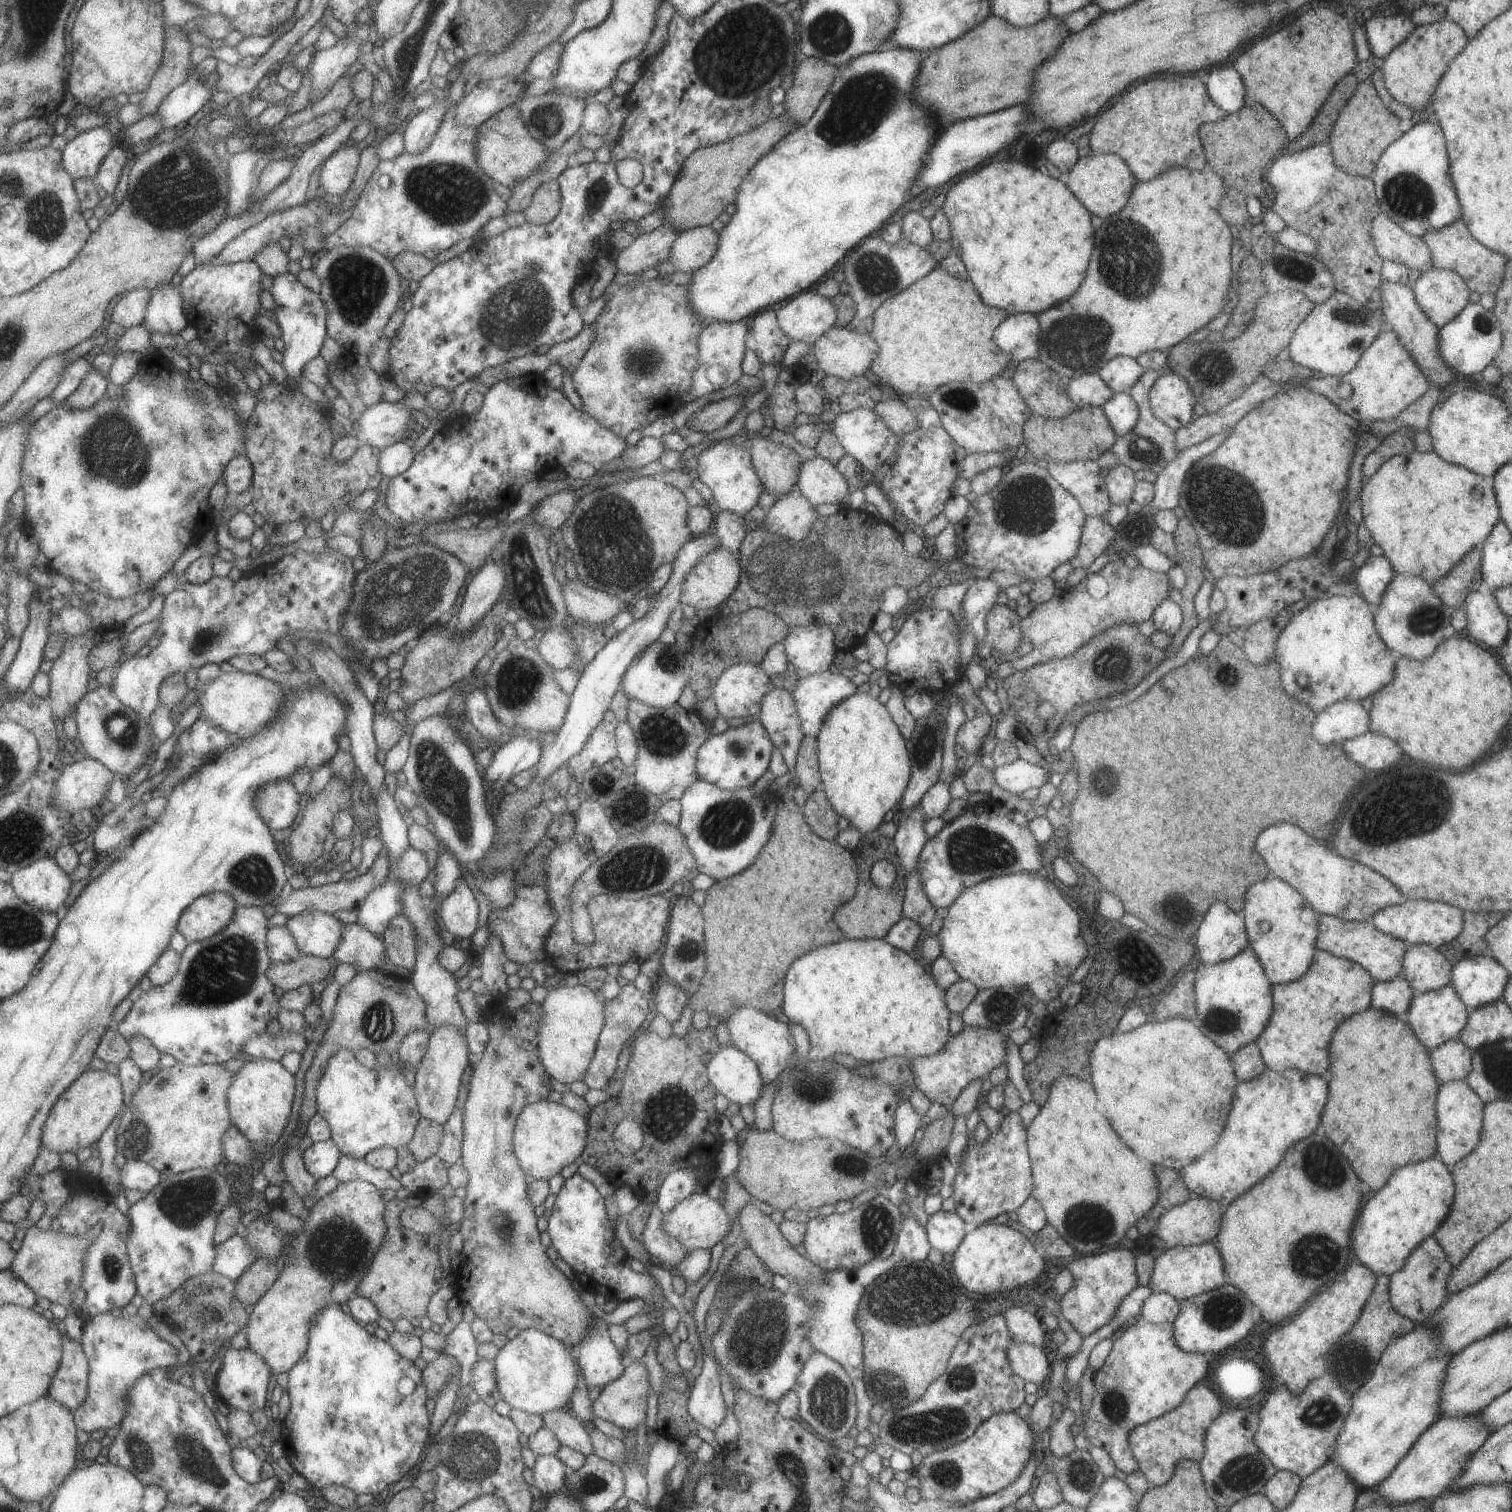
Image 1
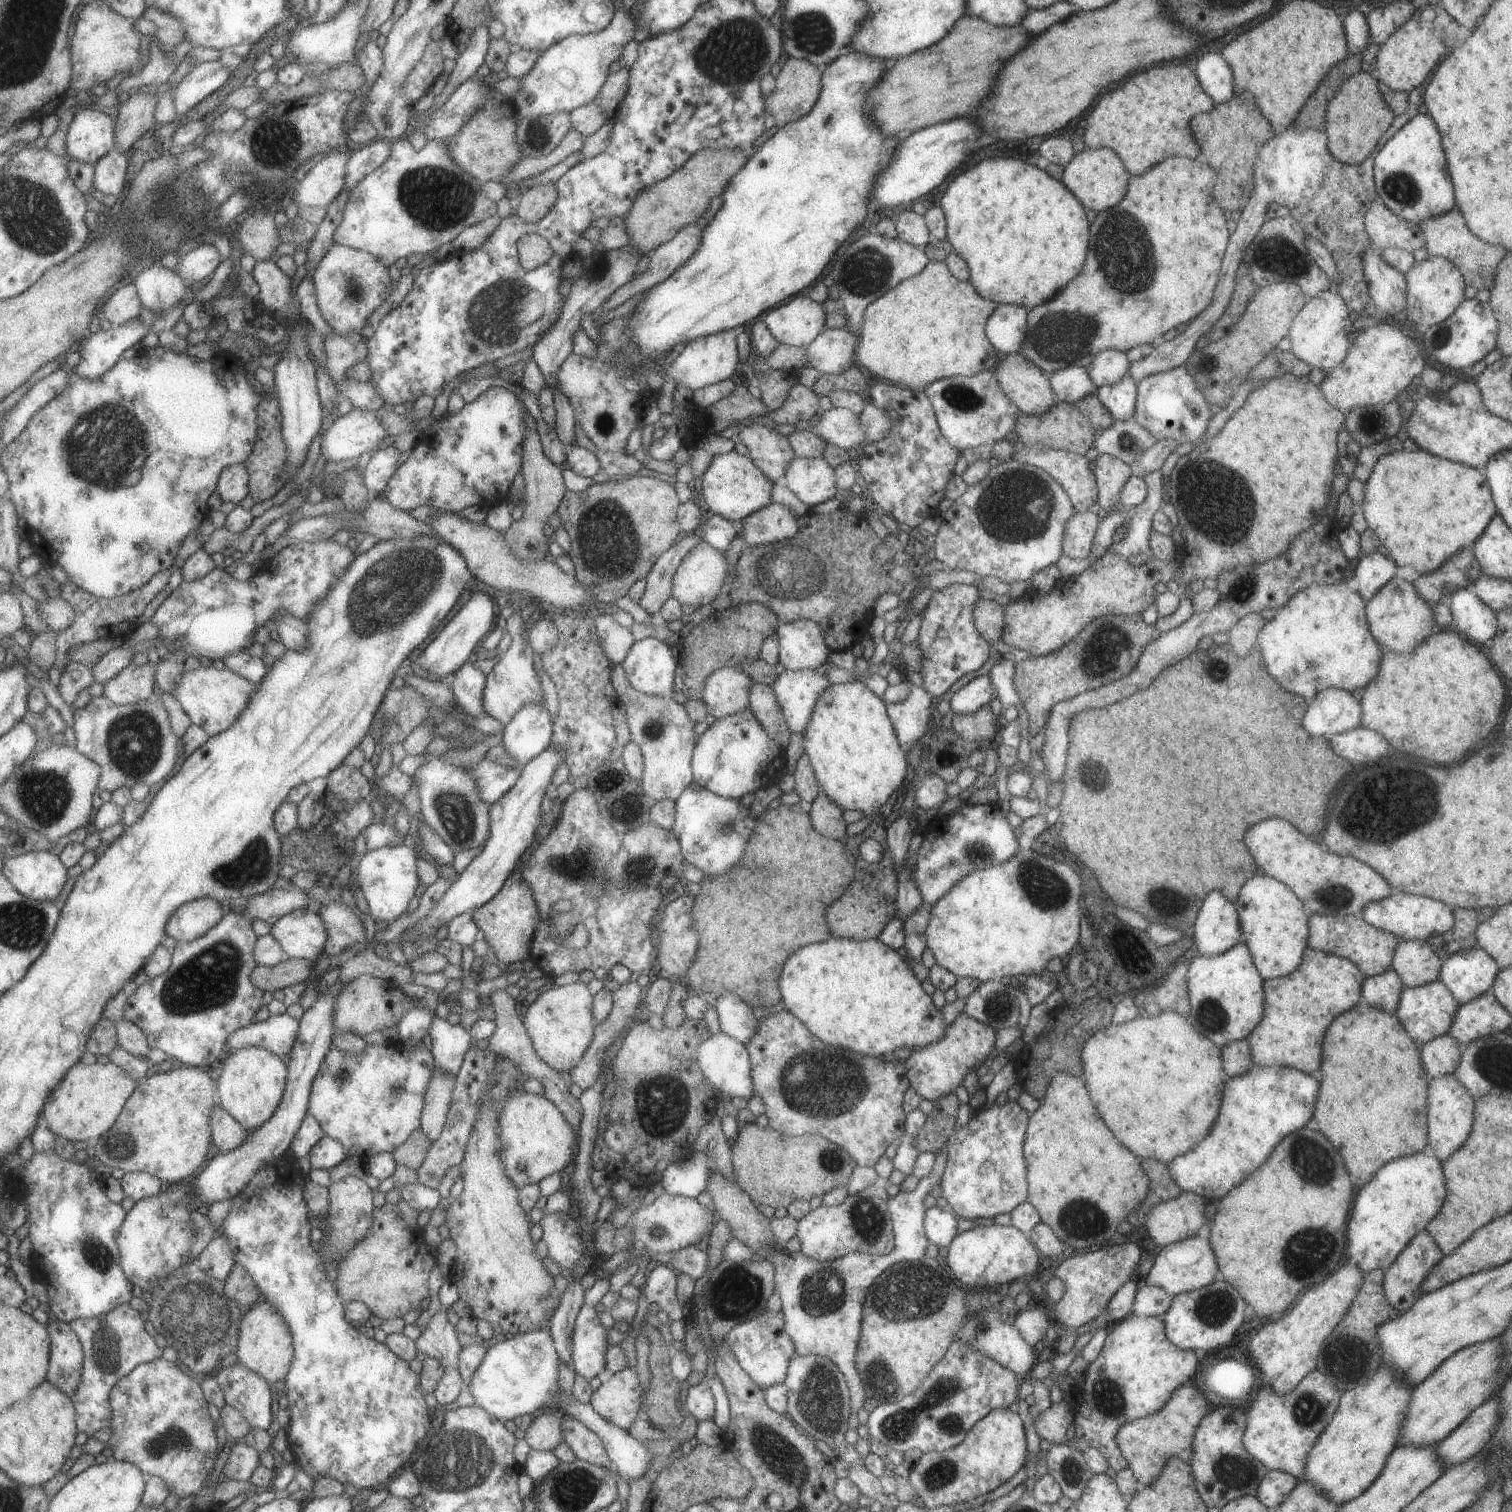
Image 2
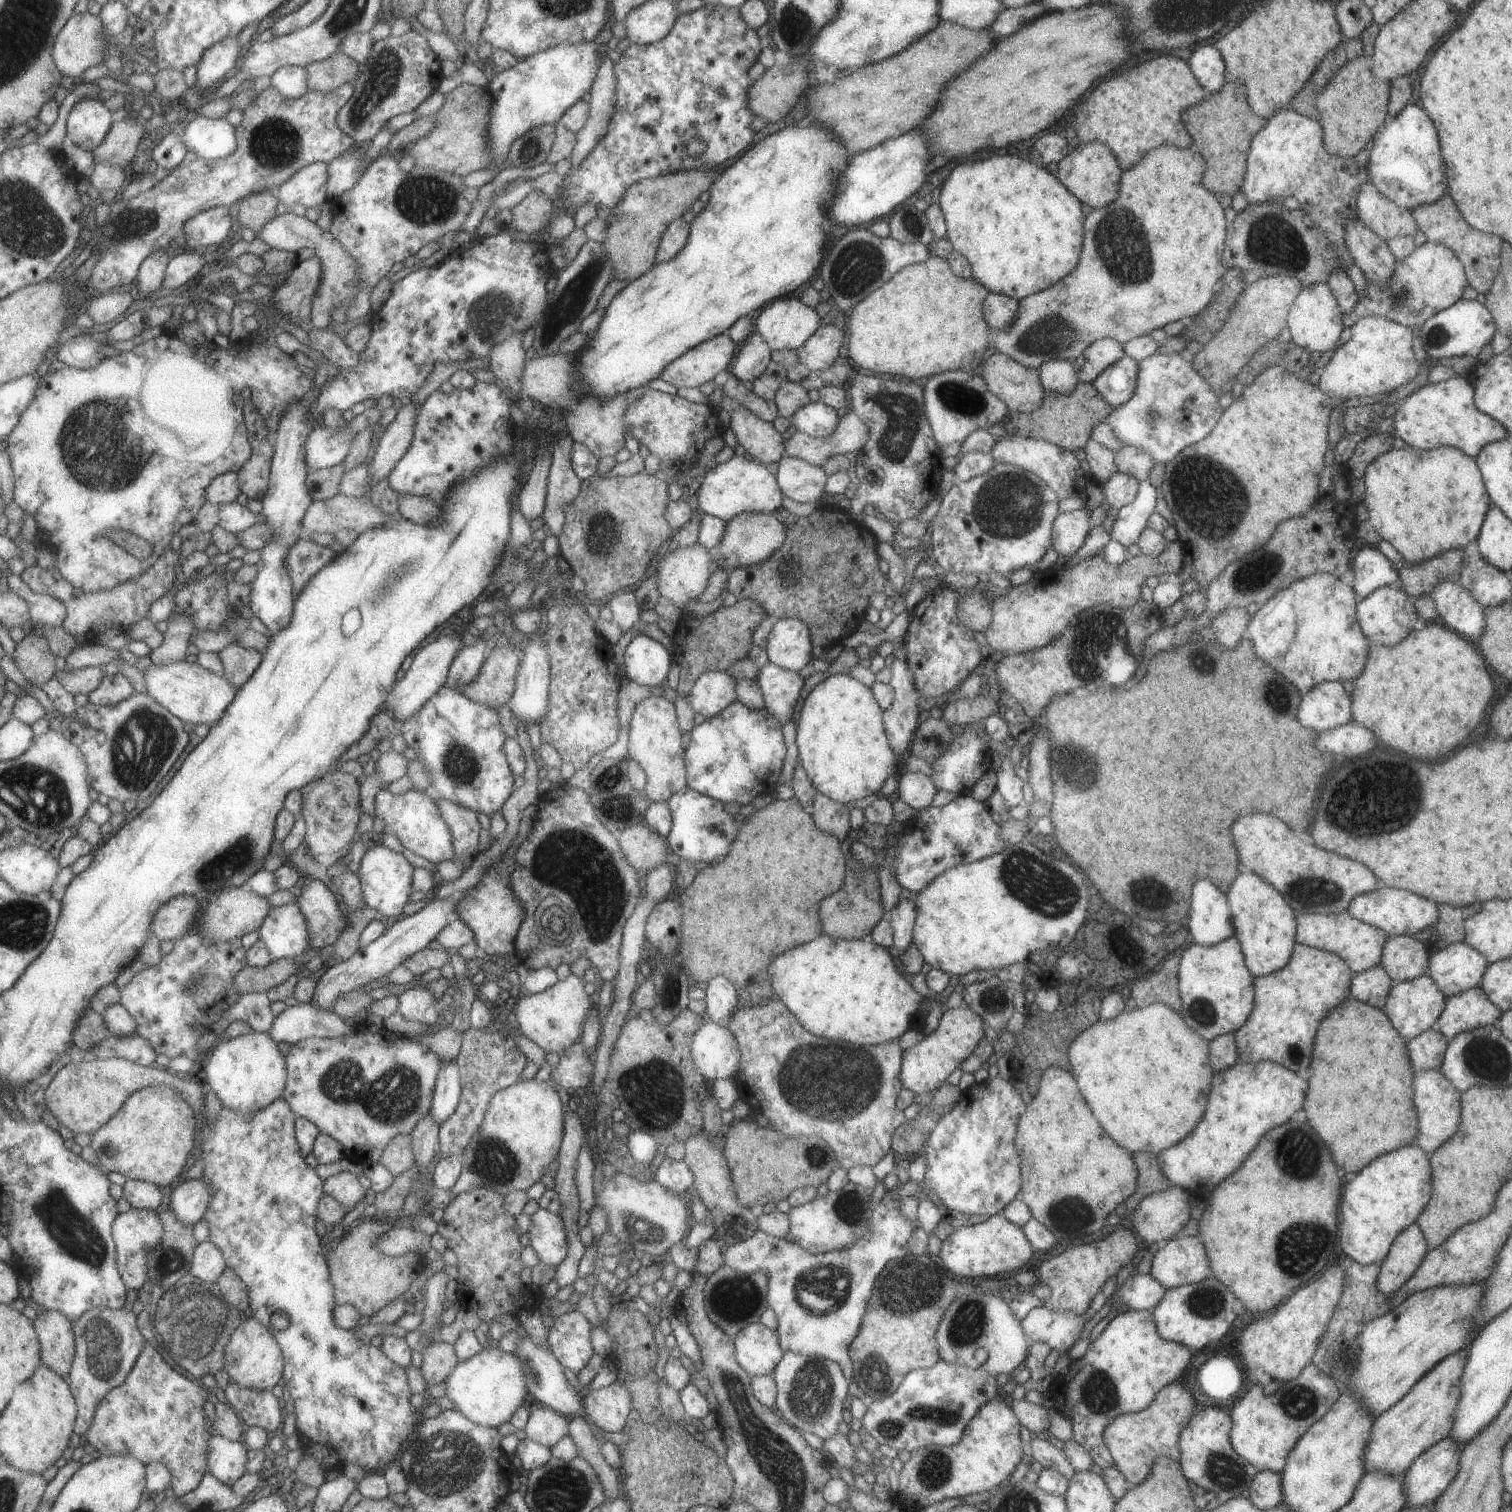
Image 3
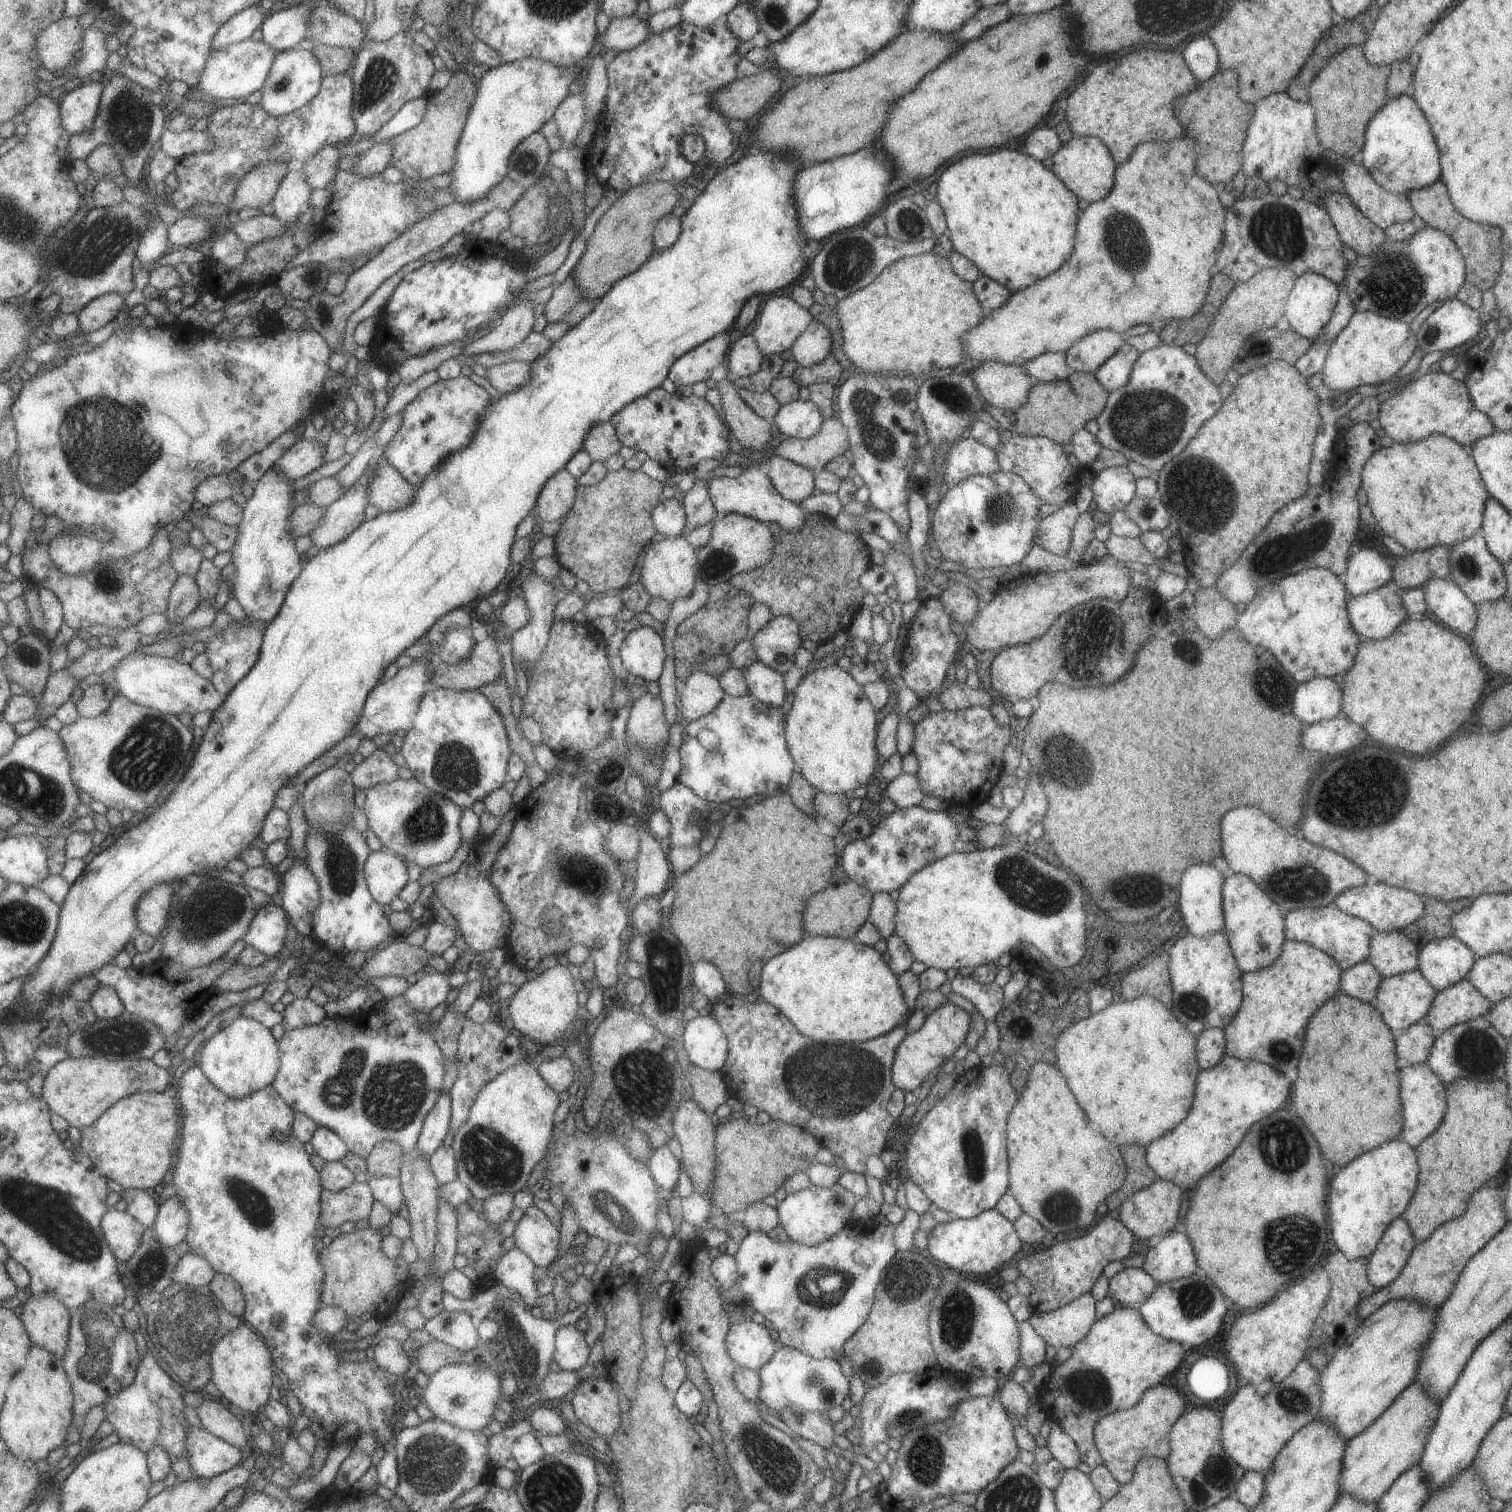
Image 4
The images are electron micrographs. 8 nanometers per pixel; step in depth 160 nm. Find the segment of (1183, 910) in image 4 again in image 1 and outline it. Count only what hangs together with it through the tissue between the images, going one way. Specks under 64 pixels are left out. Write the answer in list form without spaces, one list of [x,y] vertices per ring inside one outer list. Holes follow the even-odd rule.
[[[1221,901],[1208,906],[1195,935],[1196,952],[1203,964],[1230,959],[1248,946],[1241,914]]]

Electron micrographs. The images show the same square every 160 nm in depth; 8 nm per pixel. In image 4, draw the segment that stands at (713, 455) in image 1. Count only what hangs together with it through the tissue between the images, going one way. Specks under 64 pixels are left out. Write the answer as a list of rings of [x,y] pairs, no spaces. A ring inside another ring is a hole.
[[[750,458],[751,464],[737,476],[737,478],[708,478],[706,480],[709,498],[717,514],[741,514],[747,518],[753,518],[770,527],[778,527],[782,530],[801,530],[803,522],[807,518],[807,512],[801,510],[798,503],[786,500],[777,493],[765,474],[765,467],[758,463],[757,459]]]

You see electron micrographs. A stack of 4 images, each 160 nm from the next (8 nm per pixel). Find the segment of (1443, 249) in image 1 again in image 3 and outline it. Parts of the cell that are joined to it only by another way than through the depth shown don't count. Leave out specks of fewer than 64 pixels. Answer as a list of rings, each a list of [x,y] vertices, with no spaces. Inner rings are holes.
[[[1444,194],[1433,204],[1422,204],[1413,208],[1412,217],[1418,230],[1423,232],[1427,241],[1439,243],[1453,251],[1457,260],[1462,264],[1466,281],[1477,293],[1487,292],[1500,269],[1500,254],[1502,240],[1498,236],[1485,234],[1471,228],[1461,216],[1453,199]]]

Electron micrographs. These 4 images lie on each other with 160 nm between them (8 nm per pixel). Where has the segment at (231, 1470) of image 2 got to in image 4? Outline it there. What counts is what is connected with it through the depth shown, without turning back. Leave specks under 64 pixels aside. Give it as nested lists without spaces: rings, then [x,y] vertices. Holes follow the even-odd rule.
[[[189,1426],[188,1452],[195,1474],[204,1478],[215,1478],[241,1465],[247,1454],[203,1426]]]

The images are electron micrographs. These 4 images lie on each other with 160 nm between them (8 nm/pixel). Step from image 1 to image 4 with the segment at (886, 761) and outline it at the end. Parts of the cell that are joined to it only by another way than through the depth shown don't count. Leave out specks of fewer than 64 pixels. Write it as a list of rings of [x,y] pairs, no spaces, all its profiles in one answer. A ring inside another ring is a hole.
[[[839,666],[807,672],[793,690],[793,700],[784,718],[785,746],[795,770],[821,793],[849,795],[861,784],[870,783],[877,766],[876,713],[861,685]]]

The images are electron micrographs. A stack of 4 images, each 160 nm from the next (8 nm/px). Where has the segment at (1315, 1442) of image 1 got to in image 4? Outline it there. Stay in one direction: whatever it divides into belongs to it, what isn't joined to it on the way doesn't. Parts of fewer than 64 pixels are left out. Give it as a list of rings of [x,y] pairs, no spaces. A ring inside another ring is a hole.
[[[1305,1359],[1297,1362],[1290,1374],[1277,1382],[1265,1396],[1257,1396],[1247,1383],[1239,1384],[1235,1396],[1221,1413],[1220,1436],[1225,1454],[1244,1471],[1265,1471],[1273,1464],[1277,1452],[1303,1426],[1312,1422],[1319,1407],[1319,1372]]]

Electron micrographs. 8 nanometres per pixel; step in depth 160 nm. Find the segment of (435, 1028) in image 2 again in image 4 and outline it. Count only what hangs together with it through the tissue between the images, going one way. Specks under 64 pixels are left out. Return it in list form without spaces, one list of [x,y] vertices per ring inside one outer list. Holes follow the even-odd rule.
[[[440,1092],[439,1098],[431,1111],[425,1116],[422,1130],[415,1146],[417,1150],[429,1158],[442,1144],[443,1137],[450,1124],[450,1098],[447,1092]]]

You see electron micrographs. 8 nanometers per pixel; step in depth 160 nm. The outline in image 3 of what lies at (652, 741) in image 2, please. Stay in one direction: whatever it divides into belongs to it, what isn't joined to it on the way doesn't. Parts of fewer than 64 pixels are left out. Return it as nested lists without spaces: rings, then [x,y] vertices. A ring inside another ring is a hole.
[[[649,696],[637,703],[629,722],[627,756],[637,762],[646,776],[643,794],[651,803],[666,802],[667,798],[685,787],[684,749],[674,704],[662,696]]]

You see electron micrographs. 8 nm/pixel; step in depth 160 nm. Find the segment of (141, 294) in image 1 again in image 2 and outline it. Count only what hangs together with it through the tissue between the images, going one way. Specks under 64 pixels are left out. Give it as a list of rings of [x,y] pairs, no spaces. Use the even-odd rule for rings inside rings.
[[[131,282],[131,284],[116,290],[109,300],[103,303],[100,317],[107,319],[112,325],[120,326],[129,320],[140,318],[143,308],[137,286]]]

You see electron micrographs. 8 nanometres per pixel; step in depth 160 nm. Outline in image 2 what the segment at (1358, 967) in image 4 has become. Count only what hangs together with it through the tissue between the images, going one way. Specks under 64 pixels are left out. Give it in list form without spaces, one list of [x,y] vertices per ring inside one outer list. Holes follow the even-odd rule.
[[[1391,970],[1361,980],[1361,997],[1368,1006],[1383,1009],[1387,1013],[1395,1013],[1399,1003],[1399,994],[1404,990],[1401,980]]]

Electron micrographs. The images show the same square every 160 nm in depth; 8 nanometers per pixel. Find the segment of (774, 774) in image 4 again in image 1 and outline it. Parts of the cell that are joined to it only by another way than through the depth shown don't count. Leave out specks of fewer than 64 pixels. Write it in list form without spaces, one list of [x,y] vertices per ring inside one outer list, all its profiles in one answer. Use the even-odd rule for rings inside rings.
[[[748,722],[739,726],[739,728],[727,728],[722,734],[717,736],[709,736],[699,749],[697,750],[695,770],[698,779],[705,780],[709,784],[713,784],[718,788],[727,791],[739,790],[752,786],[765,772],[768,770],[769,762],[771,760],[771,752],[774,747],[767,736],[767,732],[763,729],[760,722]]]

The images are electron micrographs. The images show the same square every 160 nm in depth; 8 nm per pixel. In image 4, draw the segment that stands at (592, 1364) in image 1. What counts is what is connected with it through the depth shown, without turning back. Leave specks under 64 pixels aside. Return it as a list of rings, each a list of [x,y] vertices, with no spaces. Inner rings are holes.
[[[573,1324],[557,1328],[552,1355],[552,1364],[556,1370],[577,1371],[585,1366],[589,1351],[584,1334]]]

